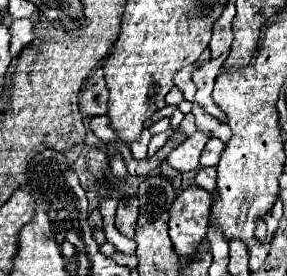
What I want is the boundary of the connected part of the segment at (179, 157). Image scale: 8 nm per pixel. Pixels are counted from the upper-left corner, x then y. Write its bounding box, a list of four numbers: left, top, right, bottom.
[169,130,211,172]

